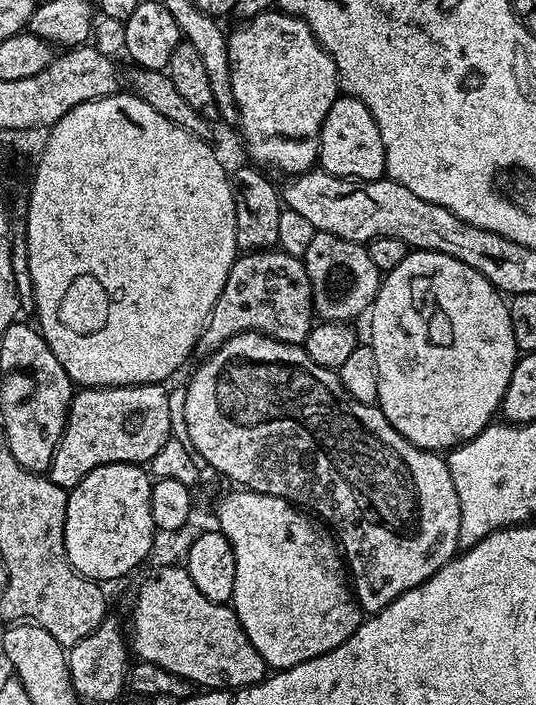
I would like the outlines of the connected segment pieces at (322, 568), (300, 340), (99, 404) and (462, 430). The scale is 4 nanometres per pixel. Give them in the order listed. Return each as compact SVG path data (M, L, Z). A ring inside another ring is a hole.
M232 491L236 492L221 498L216 508L216 520L220 523L217 524L218 531L232 544L236 559L230 607L242 622L246 638L254 642L254 650L262 654L269 669L283 670L342 646L342 642L346 642L350 634L358 630L362 609L353 589L349 587L350 580L337 541L327 531L319 532L295 504L261 492Z
M279 250L246 252L237 255L230 274L226 274L226 286L222 286L214 310L210 310L196 352L206 357L239 332L260 332L287 344L303 345L313 323L312 287L303 259Z
M163 383L131 384L117 388L80 388L73 395L72 405L68 408L68 421L62 438L54 450L54 458L46 473L49 480L66 490L71 490L94 470L103 464L139 464L147 465L169 437L172 430L172 404L168 401L168 392Z
M409 251L406 258L402 258L399 266L394 266L381 279L380 289L376 292L376 300L371 306L372 337L370 343L374 350L374 362L378 362L378 407L382 414L414 446L425 448L427 452L437 454L447 453L460 445L473 440L483 428L493 423L494 417L500 412L500 400L506 394L506 386L510 386L510 374L514 374L514 366L518 359L518 349L514 342L514 326L510 322L509 301L498 291L493 284L478 270L466 266L466 262L458 262L458 258L450 258L441 252Z

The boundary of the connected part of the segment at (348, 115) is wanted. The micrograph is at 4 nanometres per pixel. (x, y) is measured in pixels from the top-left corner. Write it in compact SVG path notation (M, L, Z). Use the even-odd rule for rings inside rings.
M347 94L337 95L330 106L330 114L326 114L326 122L322 122L320 135L319 167L323 171L340 176L343 180L378 180L385 175L386 154L382 146L382 134L374 122L374 114L358 98Z

